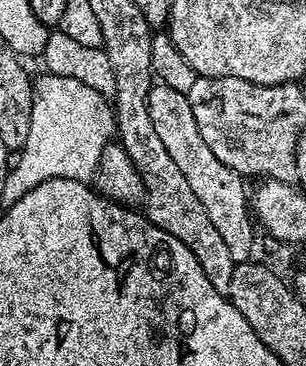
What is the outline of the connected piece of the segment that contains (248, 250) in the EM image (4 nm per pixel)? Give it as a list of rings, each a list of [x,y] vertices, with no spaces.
[[[154,84],[149,91],[149,114],[163,147],[167,147],[167,152],[171,159],[175,159],[179,171],[183,171],[191,191],[195,191],[199,203],[203,203],[203,211],[207,211],[212,225],[219,230],[223,243],[227,243],[227,251],[231,251],[233,262],[250,260],[254,256],[255,221],[251,216],[251,201],[247,196],[247,189],[245,193],[246,182],[240,173],[227,167],[227,163],[219,163],[219,158],[213,154],[211,147],[207,147],[203,135],[199,135],[199,123],[195,123],[195,111],[191,111],[188,96],[175,91],[175,87]]]

